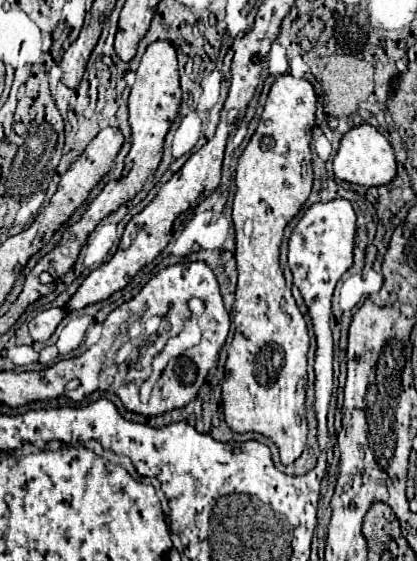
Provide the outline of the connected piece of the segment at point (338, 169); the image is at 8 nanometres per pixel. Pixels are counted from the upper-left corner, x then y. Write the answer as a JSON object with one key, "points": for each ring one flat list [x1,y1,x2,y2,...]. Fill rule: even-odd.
{"points":[[361,123,357,127,351,127,341,137,341,145,333,159,333,171,335,171,335,177,343,181,357,183,363,187,379,187,379,185,387,185,395,177,397,165,395,165,395,155,389,141,377,131,377,127]]}

